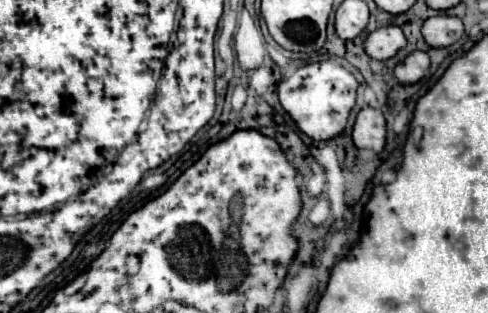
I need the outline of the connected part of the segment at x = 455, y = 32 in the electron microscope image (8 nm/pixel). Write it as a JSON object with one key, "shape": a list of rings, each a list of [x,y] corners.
{"shape":[[[434,16],[428,18],[422,26],[422,36],[432,48],[446,48],[460,40],[464,24],[456,16]]]}

